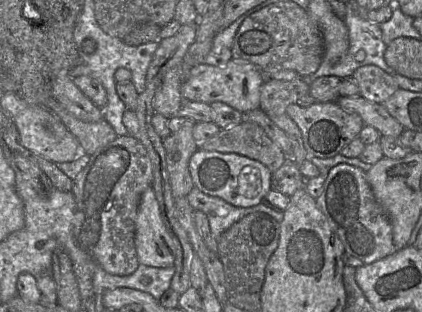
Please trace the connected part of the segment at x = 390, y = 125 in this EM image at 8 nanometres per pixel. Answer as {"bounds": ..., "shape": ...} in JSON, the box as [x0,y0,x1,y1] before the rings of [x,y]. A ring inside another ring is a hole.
{"bounds":[336,95,404,137],"shape":[[[361,95],[339,97],[336,102],[343,110],[359,115],[364,124],[374,127],[380,136],[400,137],[404,131],[382,104],[370,102]]]}

